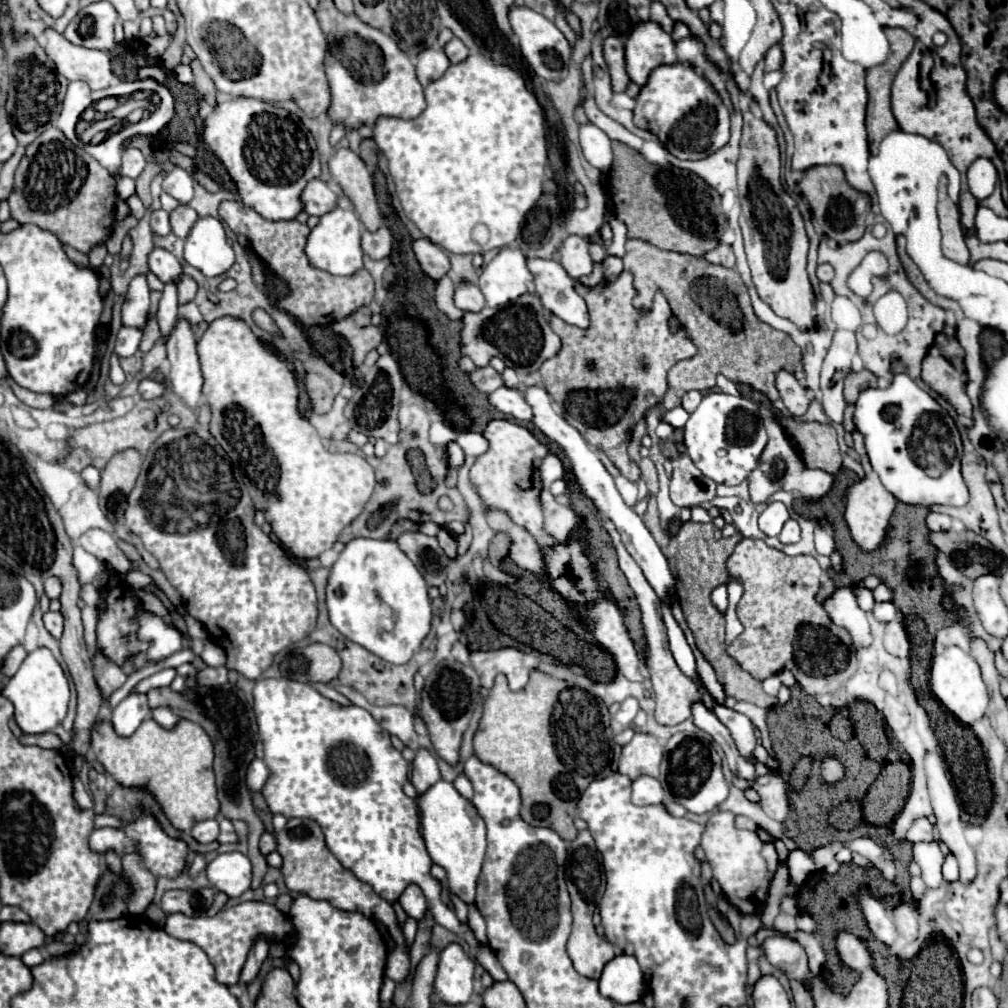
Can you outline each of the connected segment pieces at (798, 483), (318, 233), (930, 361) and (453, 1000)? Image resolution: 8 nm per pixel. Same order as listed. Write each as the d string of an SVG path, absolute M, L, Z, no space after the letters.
M765 419L765 429L767 429L767 435L769 435L769 443L759 459L759 465L755 471L751 471L749 475L749 495L751 495L751 501L753 503L767 503L767 499L783 489L788 492L797 491L807 499L807 501L817 501L831 489L831 483L833 483L833 477L825 471L820 469L809 469L804 463L799 461L797 453L793 451L789 439L785 437L783 429L779 427L779 423L775 419Z
M335 207L329 213L321 215L317 227L311 229L305 245L305 255L309 263L321 271L331 275L351 275L363 267L363 251L361 251L361 221L355 217L353 211Z
M937 351L927 353L927 357L923 359L921 377L933 391L943 395L957 409L957 413L971 417L971 401L963 389L961 375L943 355L939 355Z
M449 943L439 955L435 993L443 1003L461 1005L473 995L473 959L459 943Z

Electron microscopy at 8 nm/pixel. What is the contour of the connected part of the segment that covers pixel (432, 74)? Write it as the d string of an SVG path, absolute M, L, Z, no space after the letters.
M425 49L421 55L417 55L417 77L423 87L427 87L431 81L437 81L445 75L449 69L449 59L441 49Z

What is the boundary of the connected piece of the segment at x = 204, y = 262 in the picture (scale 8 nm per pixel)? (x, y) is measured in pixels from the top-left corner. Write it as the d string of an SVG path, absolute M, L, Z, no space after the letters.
M201 217L185 241L185 261L205 277L227 273L235 263L233 247L227 243L225 229L215 217Z

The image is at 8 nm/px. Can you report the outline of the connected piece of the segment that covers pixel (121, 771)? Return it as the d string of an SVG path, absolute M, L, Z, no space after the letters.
M145 719L129 739L121 739L109 723L103 723L91 729L91 749L119 785L147 789L175 829L189 833L195 823L217 817L219 803L213 779L215 747L201 725L181 721L173 731L165 731L153 719Z

